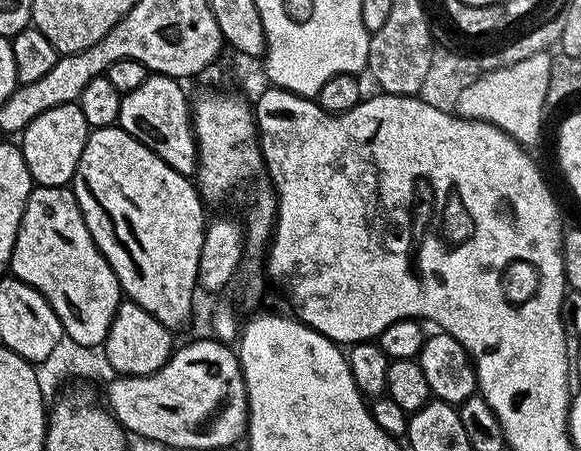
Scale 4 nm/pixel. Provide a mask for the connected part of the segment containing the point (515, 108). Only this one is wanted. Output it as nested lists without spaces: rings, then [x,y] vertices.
[[[543,51],[509,67],[482,72],[459,95],[456,112],[471,120],[488,121],[506,131],[520,145],[532,147],[541,135],[543,111],[547,109],[549,81],[555,62],[551,56],[549,51]]]

